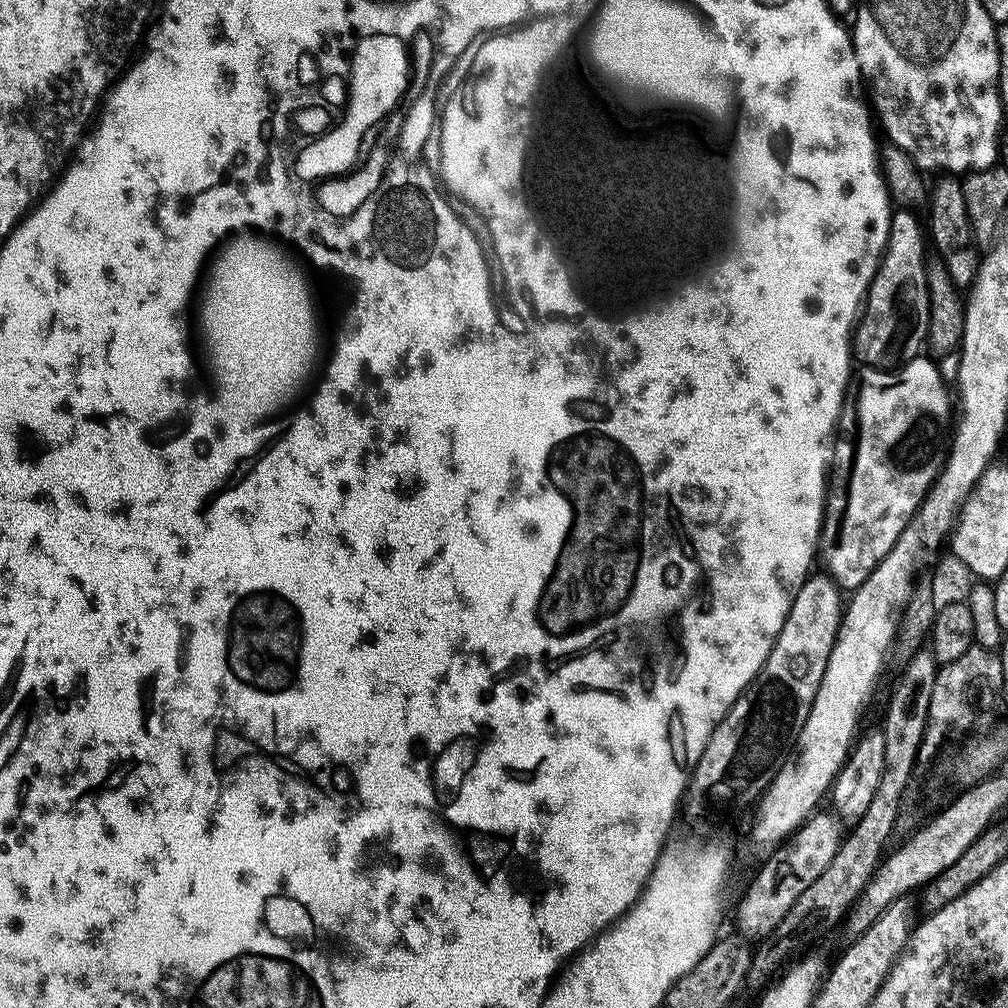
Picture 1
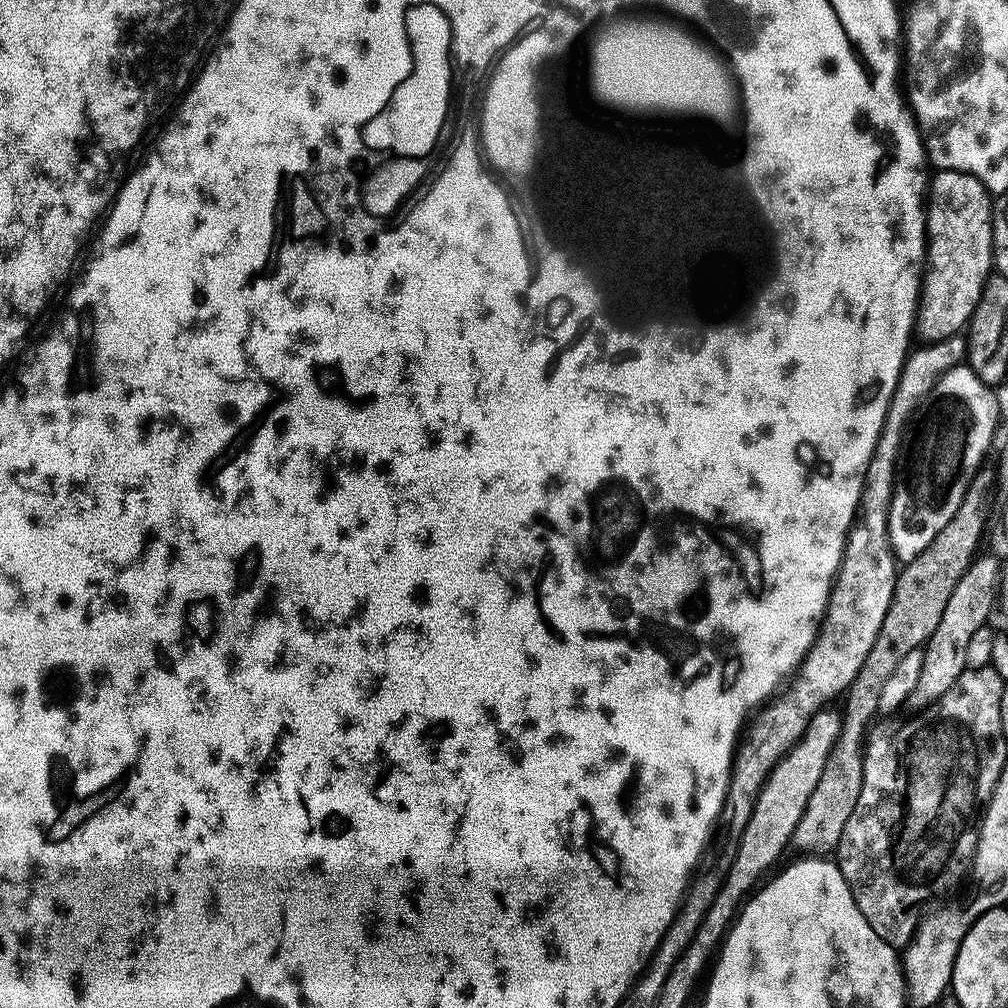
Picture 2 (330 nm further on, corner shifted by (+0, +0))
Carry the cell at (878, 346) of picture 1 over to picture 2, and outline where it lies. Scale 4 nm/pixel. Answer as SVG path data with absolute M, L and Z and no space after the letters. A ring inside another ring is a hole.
M940 170L931 177L926 193L926 275L915 326L921 341L945 340L967 329L984 284L994 272L993 211L993 193L981 180L974 178L974 174Z

